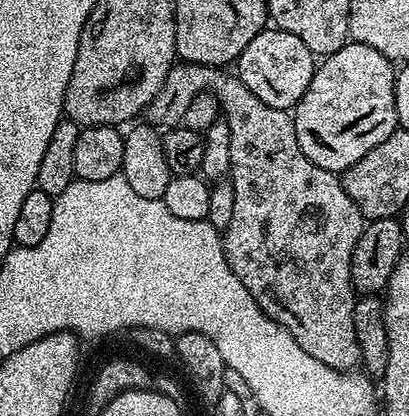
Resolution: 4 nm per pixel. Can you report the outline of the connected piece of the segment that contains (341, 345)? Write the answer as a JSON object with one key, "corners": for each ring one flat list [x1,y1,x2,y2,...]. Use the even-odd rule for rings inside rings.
{"corners":[[183,61,173,63,172,68,166,73,166,79,162,81,162,87,158,89,156,96,150,101,150,105,144,108,142,112,143,122,157,129,179,124,183,120,190,101,194,101,194,97,205,93,210,93,216,98,223,122,228,122,228,127,232,130,232,136,228,139,228,163,232,166,230,182,234,189,234,213,230,216,230,225,223,228,222,240,224,242,224,256,234,273,234,277,238,277,238,281,242,285,246,285,250,297,254,297,254,301,275,323,288,330,290,337,294,337,294,341,298,341,298,345,302,349,306,349,306,353,310,353,310,357,314,357,314,361,322,361,322,365,330,365,334,370,345,373,356,369,352,367,359,368,362,363,360,346,358,345,358,337,354,337,354,309,356,308,357,296,352,290,350,261,354,257,354,245,358,245,358,237,362,237,366,226,364,214,360,212,358,205,354,205,354,201,350,201,350,195,346,193,341,176,337,172,327,171,318,165,314,165,314,161,310,161,306,157,306,153,302,153,302,148,298,146,298,137,294,133,294,121,291,114,288,111,278,109,274,105,266,105,266,101,254,97,254,93,250,93,250,89,246,89,246,85,240,80,239,74,232,72,231,75,228,69,224,67,201,67,198,63,185,63]]}

